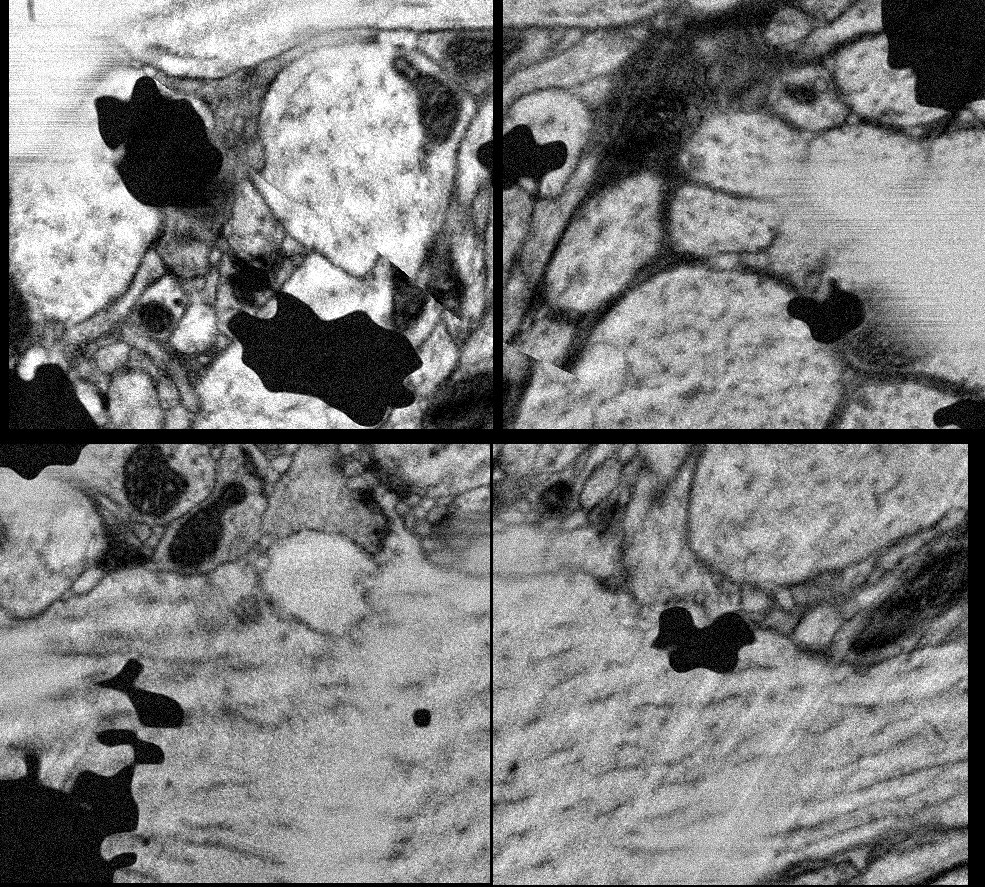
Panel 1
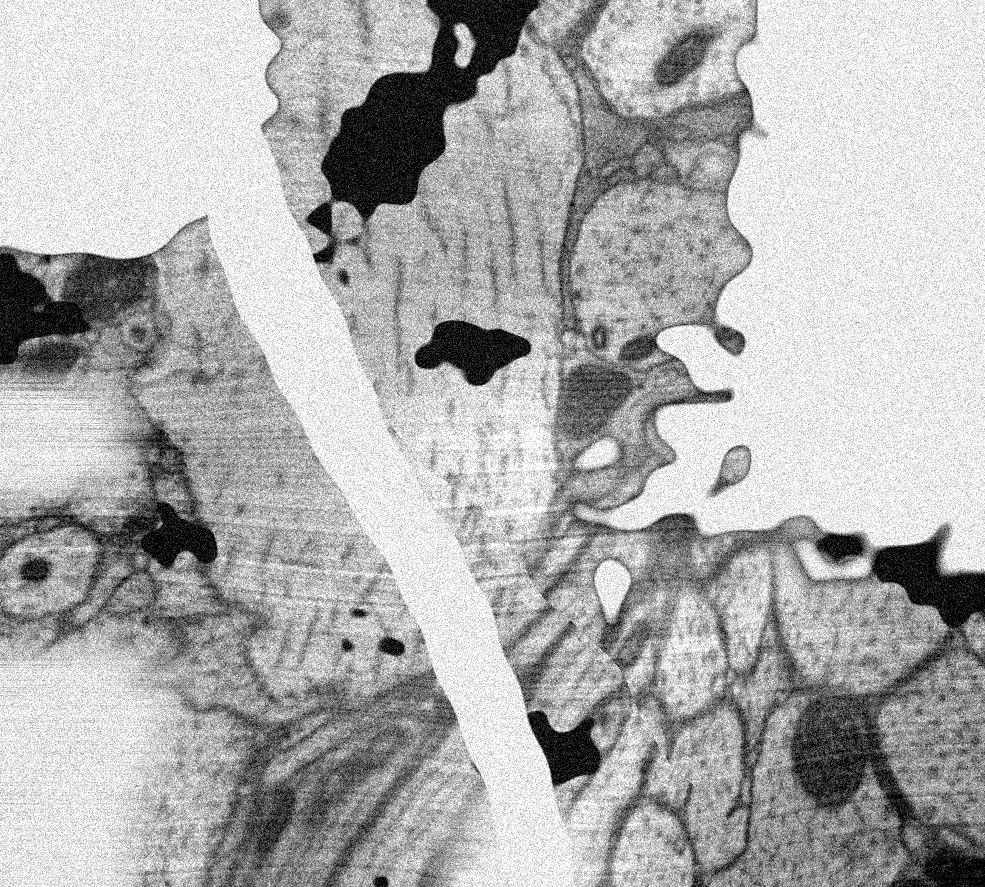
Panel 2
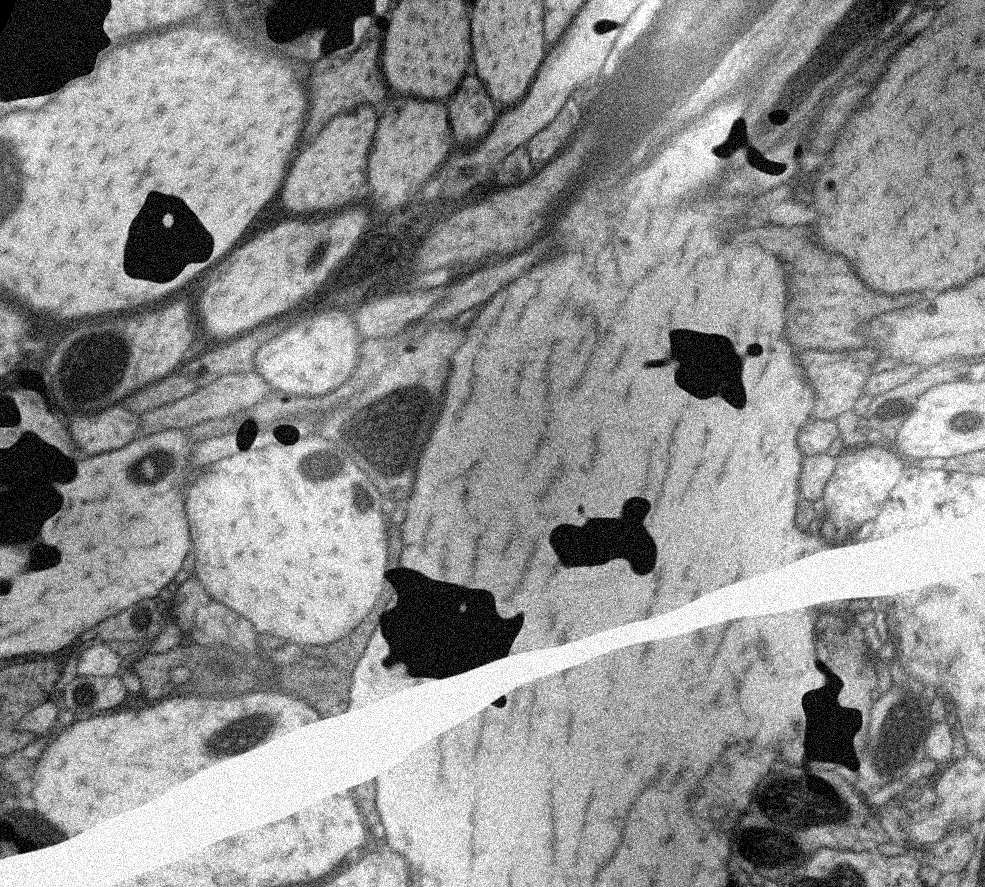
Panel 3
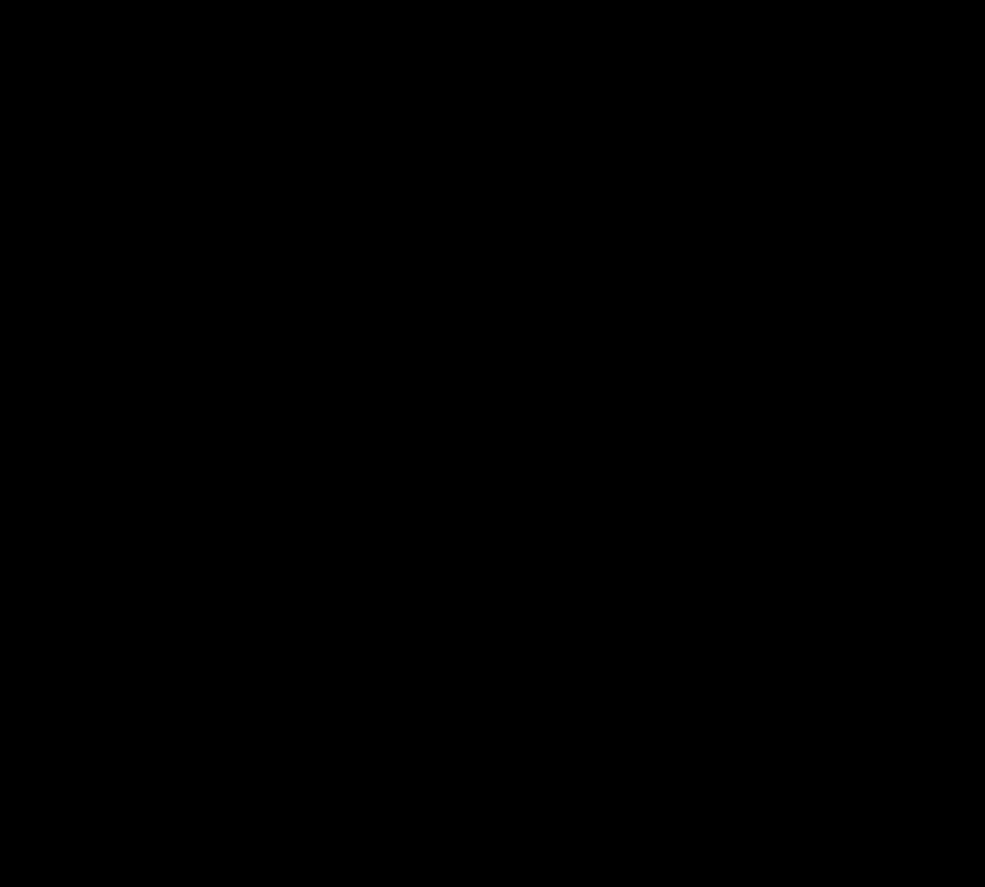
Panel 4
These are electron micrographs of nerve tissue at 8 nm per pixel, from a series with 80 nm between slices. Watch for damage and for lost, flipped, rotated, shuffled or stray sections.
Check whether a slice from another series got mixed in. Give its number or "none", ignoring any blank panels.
none

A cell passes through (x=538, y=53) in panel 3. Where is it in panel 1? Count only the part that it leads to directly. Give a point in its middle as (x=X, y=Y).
(x=893, y=81)

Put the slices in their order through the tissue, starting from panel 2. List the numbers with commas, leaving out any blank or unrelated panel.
2, 3, 1

